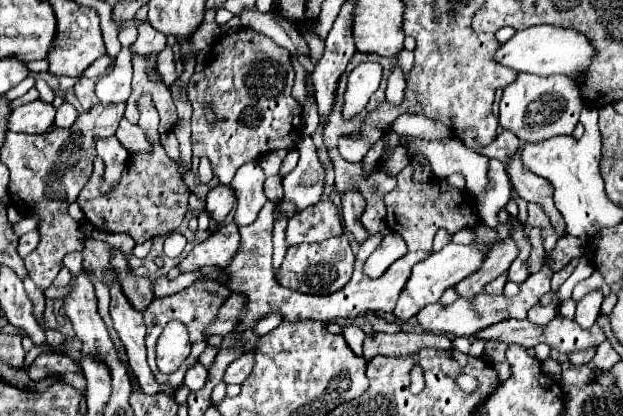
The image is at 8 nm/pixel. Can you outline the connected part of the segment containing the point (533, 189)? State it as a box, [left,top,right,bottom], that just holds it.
[507,151,567,237]

